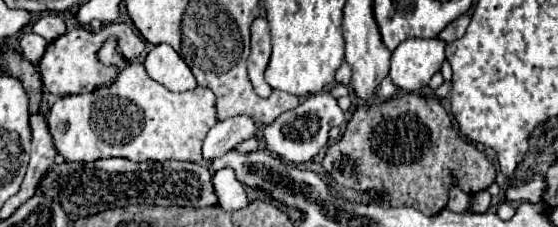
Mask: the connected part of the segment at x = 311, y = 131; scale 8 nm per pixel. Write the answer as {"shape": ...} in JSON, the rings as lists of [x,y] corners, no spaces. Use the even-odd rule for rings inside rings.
{"shape":[[[317,93],[301,101],[295,109],[281,113],[271,125],[265,125],[263,129],[263,141],[267,151],[275,153],[283,161],[289,163],[305,163],[321,153],[321,149],[327,145],[329,129],[335,125],[343,125],[345,115],[339,109],[337,101],[329,93]]]}

